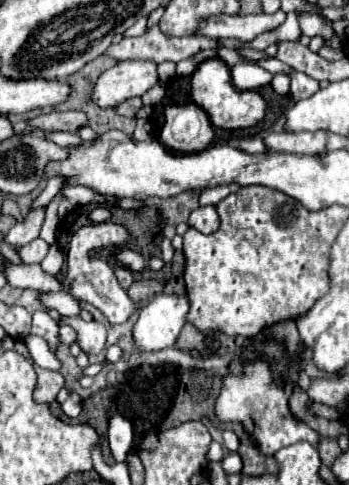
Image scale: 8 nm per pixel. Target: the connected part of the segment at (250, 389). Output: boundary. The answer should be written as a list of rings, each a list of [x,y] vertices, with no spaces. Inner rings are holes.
[[[253,361],[245,363],[243,375],[227,375],[223,377],[223,389],[215,403],[215,413],[221,421],[241,421],[249,435],[257,441],[259,451],[263,455],[273,455],[277,449],[287,447],[297,441],[309,441],[313,445],[319,443],[319,433],[315,433],[309,425],[295,421],[295,417],[289,411],[287,399],[289,399],[291,387],[289,385],[277,385],[273,381],[273,375],[269,371],[267,361]]]

